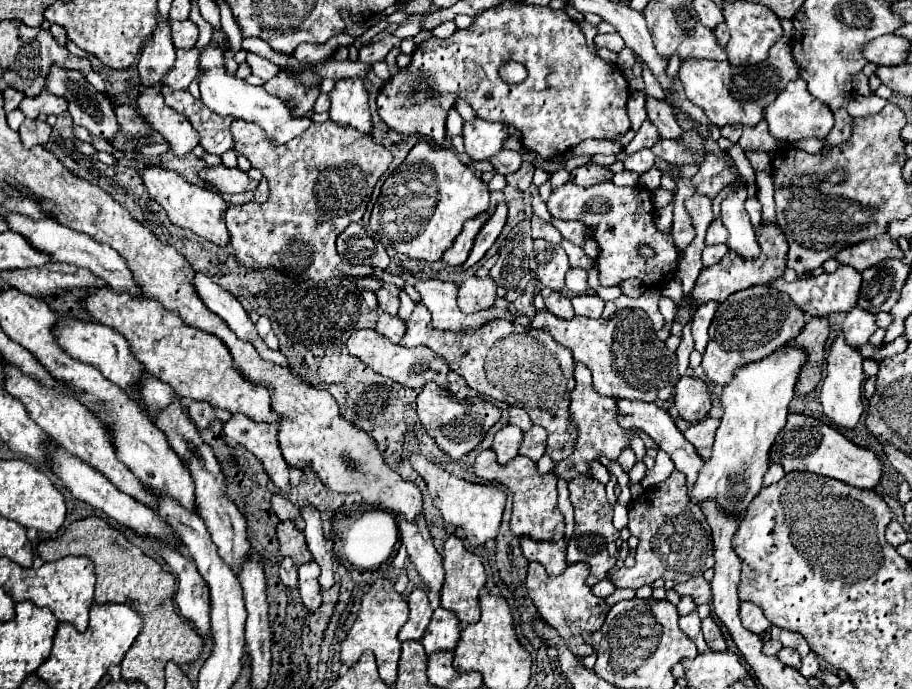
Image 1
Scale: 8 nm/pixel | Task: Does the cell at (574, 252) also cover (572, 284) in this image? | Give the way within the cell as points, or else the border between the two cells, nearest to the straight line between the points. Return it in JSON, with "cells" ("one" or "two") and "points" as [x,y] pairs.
{"cells":"two","points":[[570,267],[584,268],[587,271]]}

